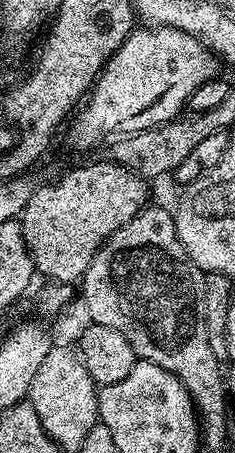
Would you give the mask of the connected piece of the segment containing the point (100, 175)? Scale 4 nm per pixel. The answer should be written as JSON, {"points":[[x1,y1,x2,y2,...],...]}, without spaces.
{"points":[[112,160,93,162,90,166,77,166,69,170,58,182,49,182,46,186,38,185,27,200,25,209,19,215,25,243,33,258,36,273,41,274,53,284,80,283,85,277,91,260,97,255,97,249,114,232,123,228,127,220,134,218,145,209,149,198,150,183,139,174,134,174,125,166,119,166]]}

